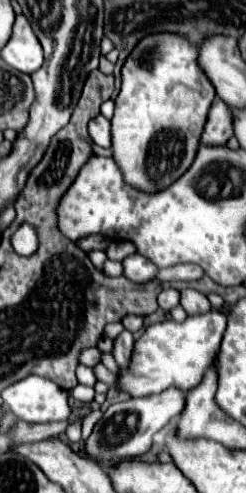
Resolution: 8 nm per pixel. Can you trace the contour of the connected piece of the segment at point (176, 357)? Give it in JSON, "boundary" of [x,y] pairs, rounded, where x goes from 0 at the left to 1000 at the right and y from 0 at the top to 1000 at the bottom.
{"boundary":[[[858,627],[850,635],[760,643],[744,655],[679,647],[598,663],[581,684],[549,696],[524,753],[492,748],[476,761],[476,777],[541,805],[654,797],[687,785],[728,785],[760,797],[776,785],[801,785],[825,773],[825,761],[874,736],[915,659],[923,643]]]}

